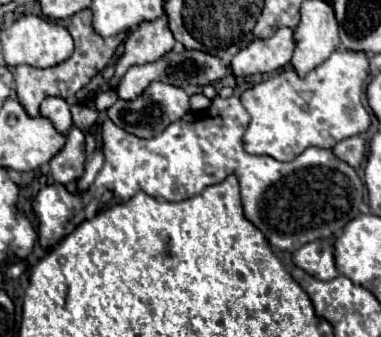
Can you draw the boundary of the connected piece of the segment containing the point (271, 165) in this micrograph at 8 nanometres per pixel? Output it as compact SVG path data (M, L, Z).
M232 95L228 99L216 97L208 111L190 111L186 113L186 117L182 117L182 121L174 121L174 125L168 125L162 133L158 133L158 137L150 137L150 139L134 137L132 133L126 133L124 129L116 127L110 119L104 119L100 127L104 165L98 171L88 193L72 195L66 191L64 185L52 183L40 189L40 193L36 195L34 213L38 217L40 245L44 249L52 249L62 237L72 233L78 223L90 219L94 215L94 197L100 197L106 189L114 191L114 195L124 201L134 197L138 191L144 191L154 199L162 197L166 201L182 201L182 199L188 199L200 193L208 185L220 183L228 175L238 177L244 215L266 235L272 247L278 247L282 251L296 251L310 241L338 237L342 229L354 217L360 215L360 203L364 201L364 185L356 169L344 163L342 159L338 159L332 149L320 149L320 147L310 147L302 155L298 155L294 161L288 161L288 163L276 161L266 155L250 155L246 153L244 143L242 143L248 123L250 123L250 115L240 103L238 95Z

